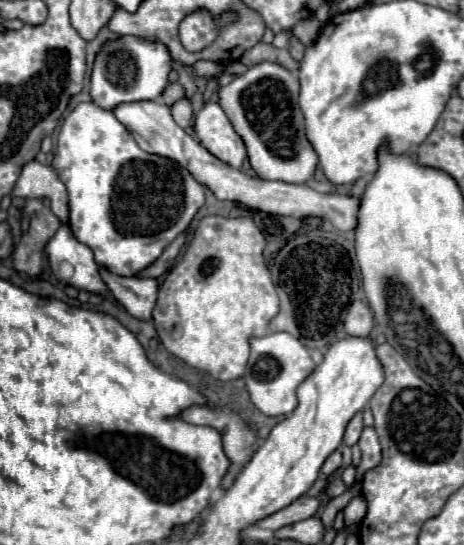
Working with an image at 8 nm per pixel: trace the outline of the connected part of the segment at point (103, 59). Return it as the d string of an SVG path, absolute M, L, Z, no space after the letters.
M121 36L119 40L107 42L101 48L101 52L97 54L93 74L91 74L91 98L103 110L113 110L115 106L119 106L123 102L157 100L167 86L169 72L171 72L171 56L161 42L147 42L147 40L141 40L141 38L135 38L135 36Z

